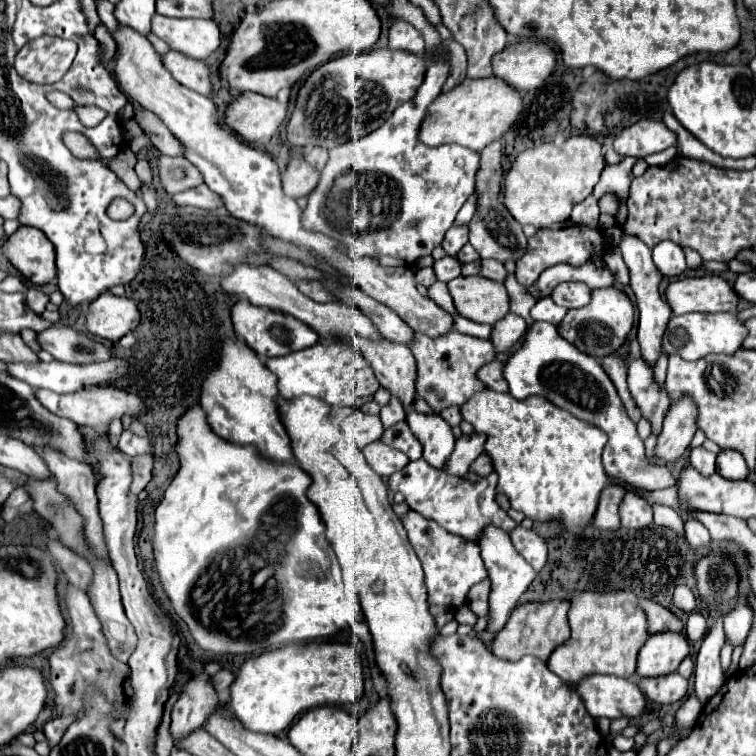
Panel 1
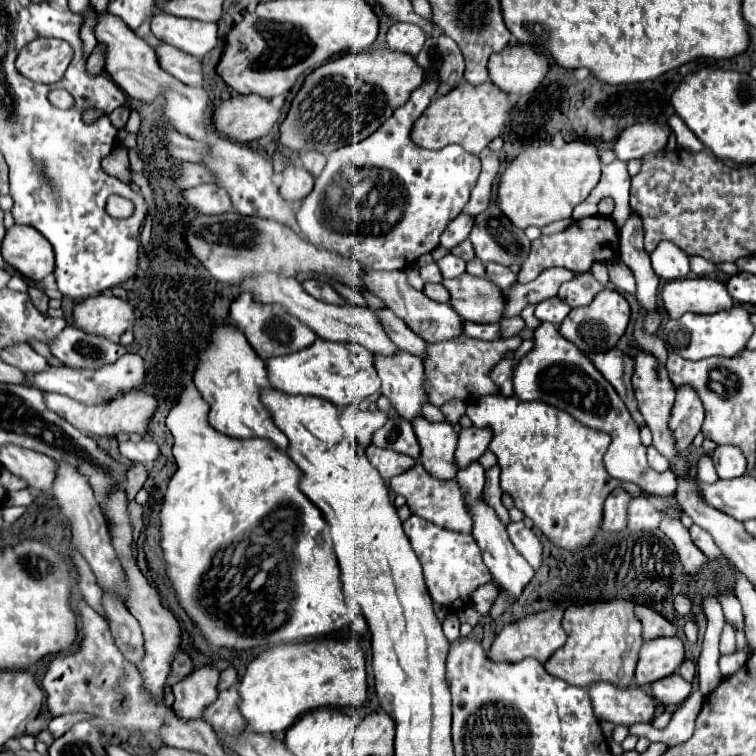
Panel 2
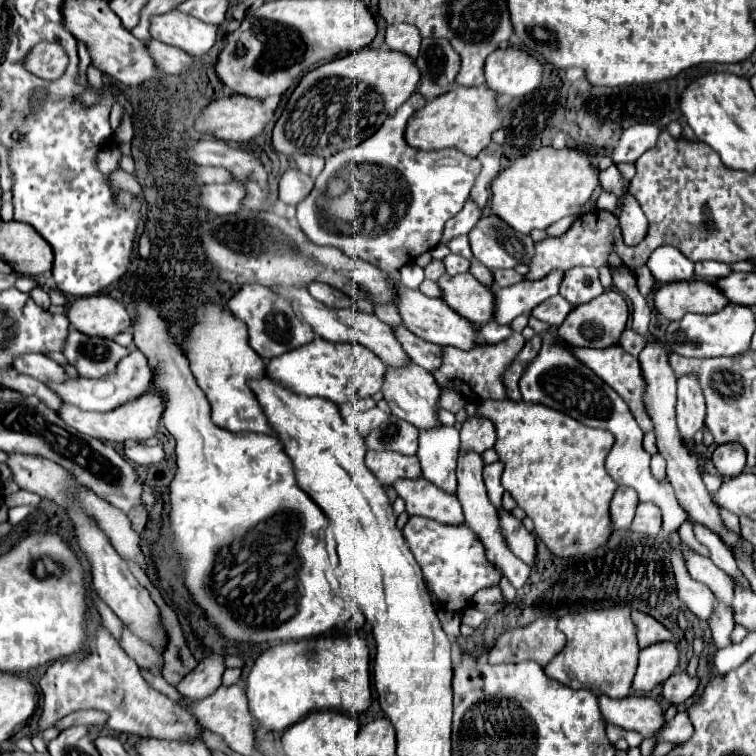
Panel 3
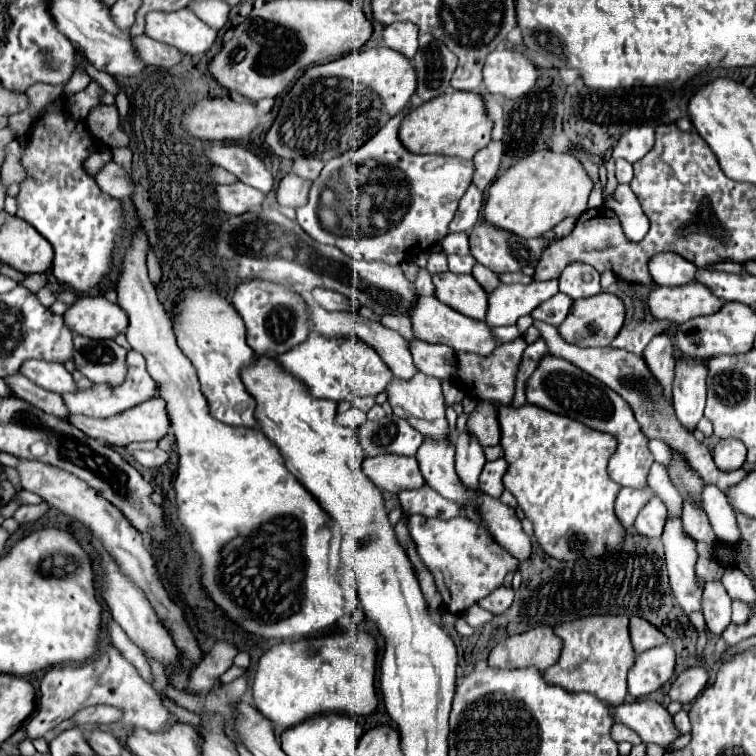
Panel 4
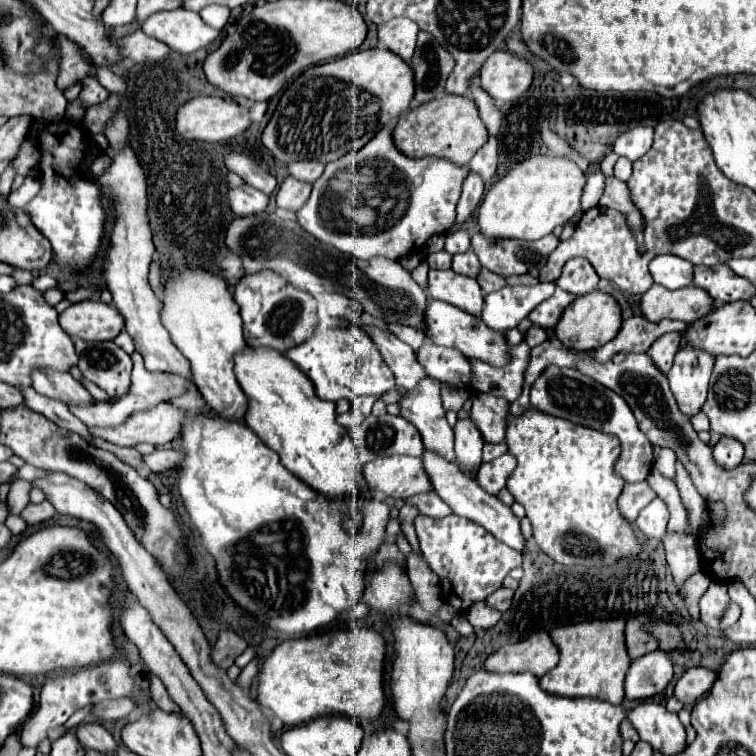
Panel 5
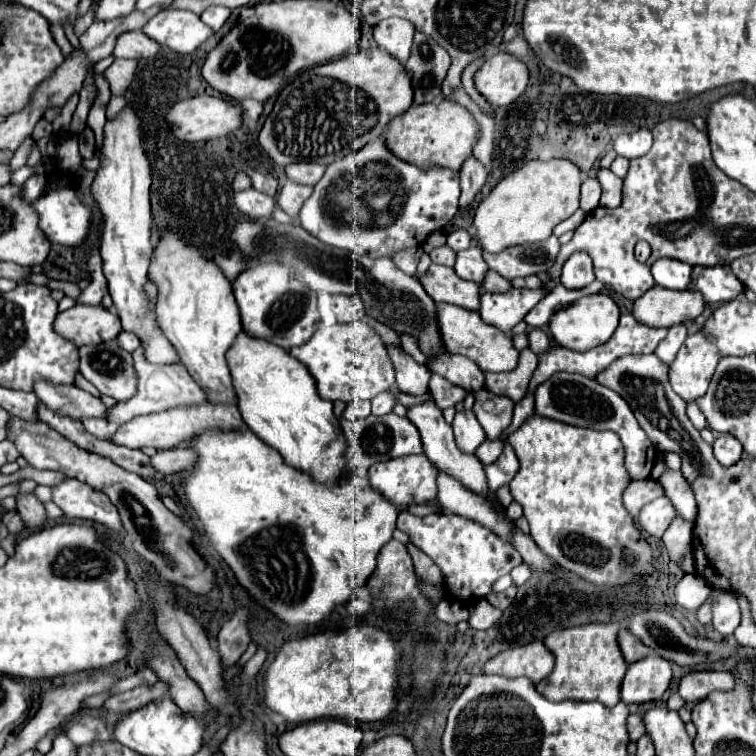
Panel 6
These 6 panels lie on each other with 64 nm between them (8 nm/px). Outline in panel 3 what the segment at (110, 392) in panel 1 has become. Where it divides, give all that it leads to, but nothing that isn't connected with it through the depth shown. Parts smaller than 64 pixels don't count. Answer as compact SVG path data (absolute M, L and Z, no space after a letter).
M142 394L110 412L84 412L68 402L62 402L62 406L58 408L58 416L72 428L94 436L98 440L104 442L124 442L124 440L148 440L152 436L156 436L156 428L160 422L160 416L164 412L164 404L162 398L156 394Z

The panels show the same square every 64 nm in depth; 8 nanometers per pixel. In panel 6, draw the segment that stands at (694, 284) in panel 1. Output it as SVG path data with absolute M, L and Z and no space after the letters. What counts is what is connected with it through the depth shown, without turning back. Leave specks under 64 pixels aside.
M652 286L644 296L634 302L634 316L652 328L674 326L688 320L696 320L706 308L706 302L698 290L668 290Z

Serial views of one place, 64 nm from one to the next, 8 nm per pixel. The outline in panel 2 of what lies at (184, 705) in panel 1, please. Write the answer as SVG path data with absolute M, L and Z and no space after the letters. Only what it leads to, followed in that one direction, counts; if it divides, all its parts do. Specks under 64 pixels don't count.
M204 666L194 670L182 682L178 682L174 690L174 714L180 720L202 720L204 710L218 700L218 670L212 666Z

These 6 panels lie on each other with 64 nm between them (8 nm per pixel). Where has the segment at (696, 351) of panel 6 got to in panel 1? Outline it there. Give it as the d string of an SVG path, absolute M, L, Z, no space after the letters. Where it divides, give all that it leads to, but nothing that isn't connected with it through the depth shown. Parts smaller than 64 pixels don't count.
M682 398L670 406L668 416L664 418L664 426L654 448L654 460L664 460L666 464L678 460L688 450L694 432L696 406L690 398Z

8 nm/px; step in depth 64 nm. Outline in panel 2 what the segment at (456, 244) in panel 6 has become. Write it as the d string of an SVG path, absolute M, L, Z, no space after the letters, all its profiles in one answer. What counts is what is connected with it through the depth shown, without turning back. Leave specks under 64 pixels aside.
M466 240L466 242L462 242L460 246L456 246L456 248L452 248L452 254L454 256L458 256L458 258L462 258L462 260L466 260L466 262L470 262L470 260L474 260L474 250L472 250L472 244Z

